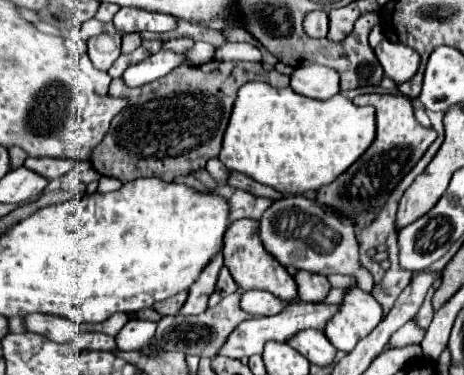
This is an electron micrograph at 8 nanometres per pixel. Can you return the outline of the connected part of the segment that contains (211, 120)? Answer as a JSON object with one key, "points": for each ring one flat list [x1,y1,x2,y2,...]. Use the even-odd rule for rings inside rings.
{"points":[[206,62,190,68,176,68,164,78,148,82,140,88,130,88,122,78,112,80,110,96,130,96,130,104,112,120,110,132,104,140,90,152,90,164,100,176,114,176,120,182,132,182,136,178,160,178,164,182,172,182,176,176,188,176,206,166,206,162,220,154,224,130,228,126,228,118,232,114,232,106,236,100,236,92,240,86,252,80,262,80,272,84,274,88,286,88,288,76,276,70,264,70,260,62]]}

